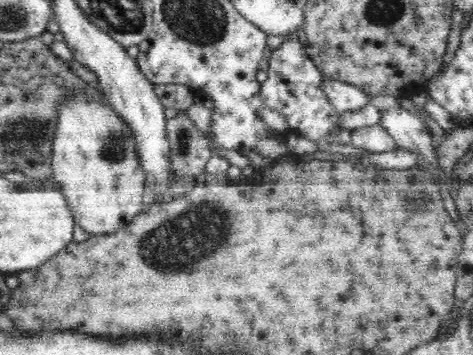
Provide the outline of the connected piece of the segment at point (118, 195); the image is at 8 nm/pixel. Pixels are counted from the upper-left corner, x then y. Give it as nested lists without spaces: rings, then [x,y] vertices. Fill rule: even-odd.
[[[82,93],[68,97],[66,104],[58,105],[56,119],[57,129],[51,144],[52,177],[58,182],[60,191],[65,195],[76,225],[94,235],[116,233],[145,210],[142,194],[147,188],[146,180],[138,159],[132,130],[121,117],[116,115],[103,94],[100,100]]]

